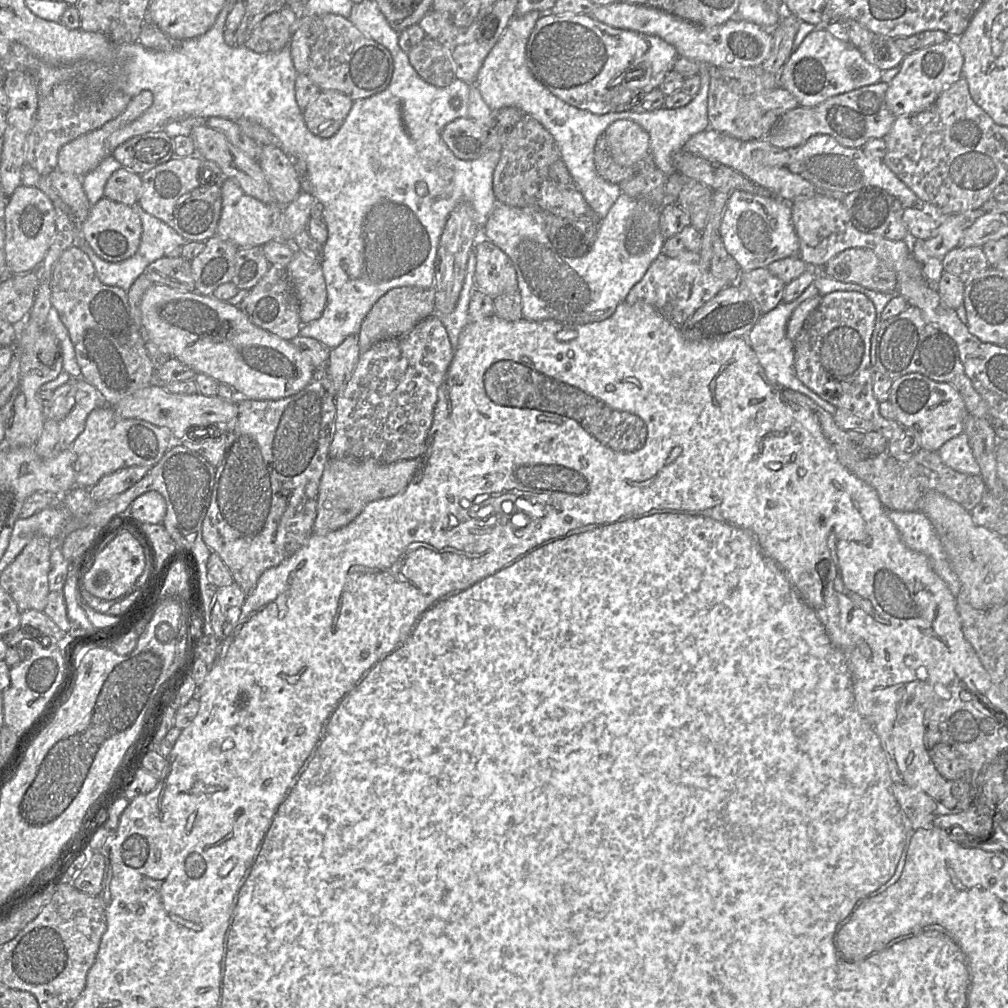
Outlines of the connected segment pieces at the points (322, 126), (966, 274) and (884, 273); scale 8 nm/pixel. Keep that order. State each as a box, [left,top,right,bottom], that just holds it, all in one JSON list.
[[303,90,353,138],[941,247,989,284],[823,248,897,294]]

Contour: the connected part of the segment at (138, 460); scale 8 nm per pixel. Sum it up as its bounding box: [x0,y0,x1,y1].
[70,403,179,489]

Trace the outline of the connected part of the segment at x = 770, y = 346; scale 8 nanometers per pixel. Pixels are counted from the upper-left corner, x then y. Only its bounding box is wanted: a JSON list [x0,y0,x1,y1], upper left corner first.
[744,283,838,416]

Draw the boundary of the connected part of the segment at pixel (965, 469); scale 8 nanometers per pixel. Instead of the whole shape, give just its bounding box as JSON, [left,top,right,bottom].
[937,433,981,475]

